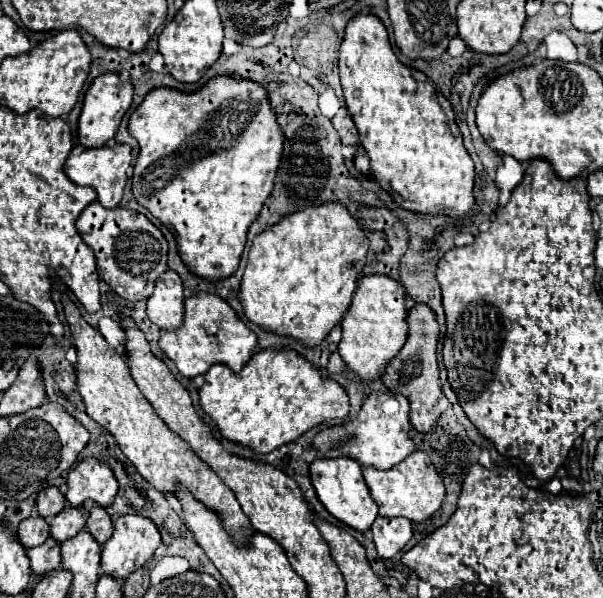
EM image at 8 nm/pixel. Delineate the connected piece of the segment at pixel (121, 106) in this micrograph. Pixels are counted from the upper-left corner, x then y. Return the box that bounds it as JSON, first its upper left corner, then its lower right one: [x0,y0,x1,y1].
[78,73,134,147]

